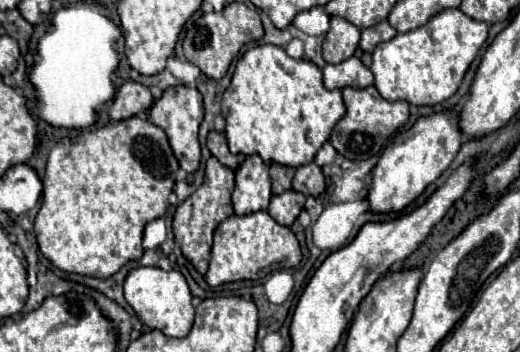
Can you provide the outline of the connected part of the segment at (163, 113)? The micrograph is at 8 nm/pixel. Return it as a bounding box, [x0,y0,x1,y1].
[149,85,203,173]

